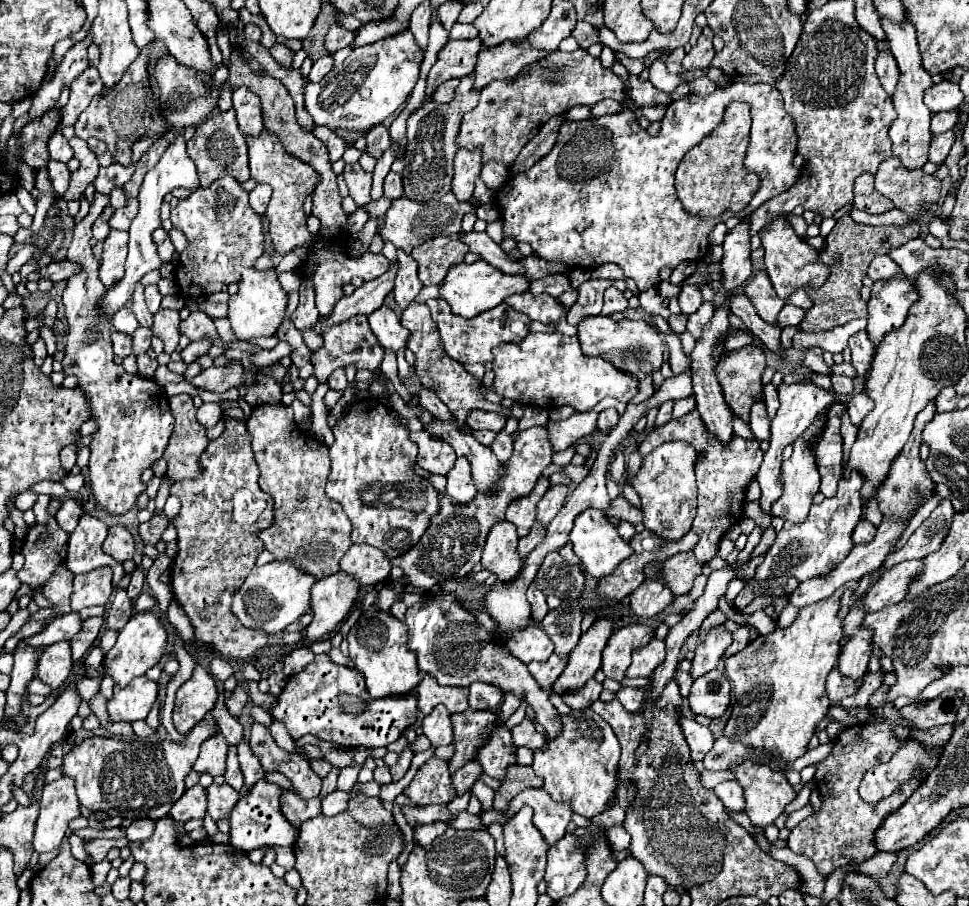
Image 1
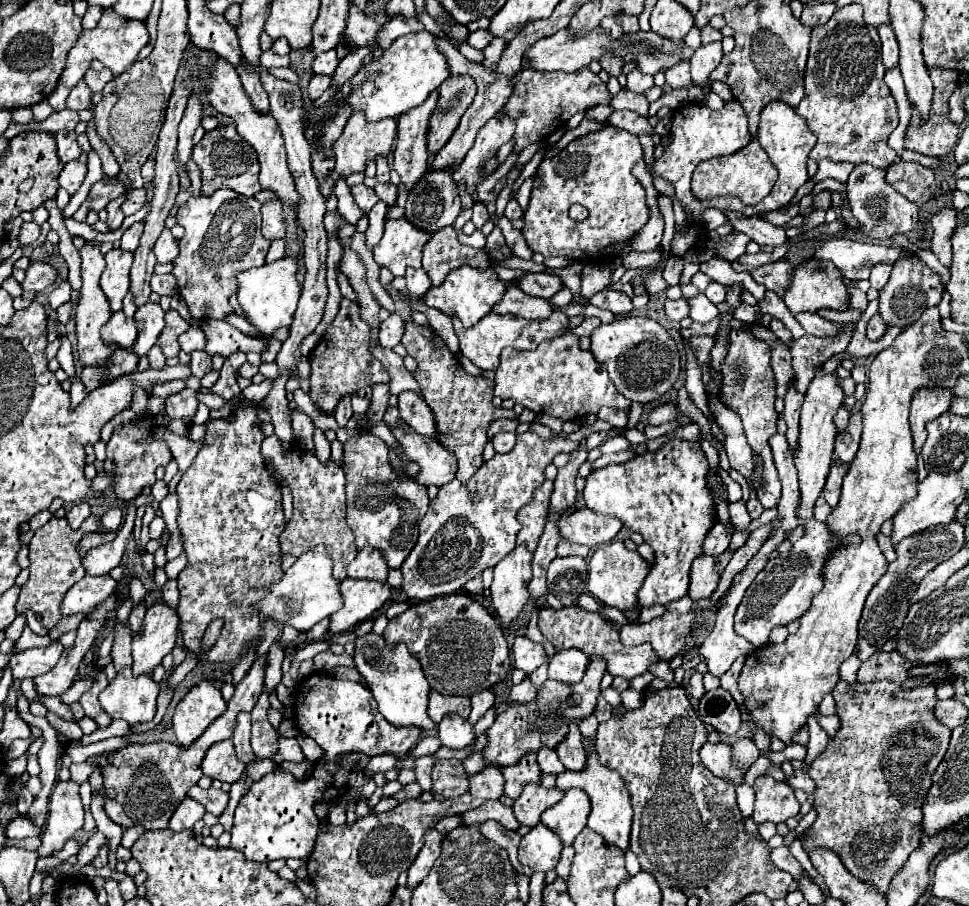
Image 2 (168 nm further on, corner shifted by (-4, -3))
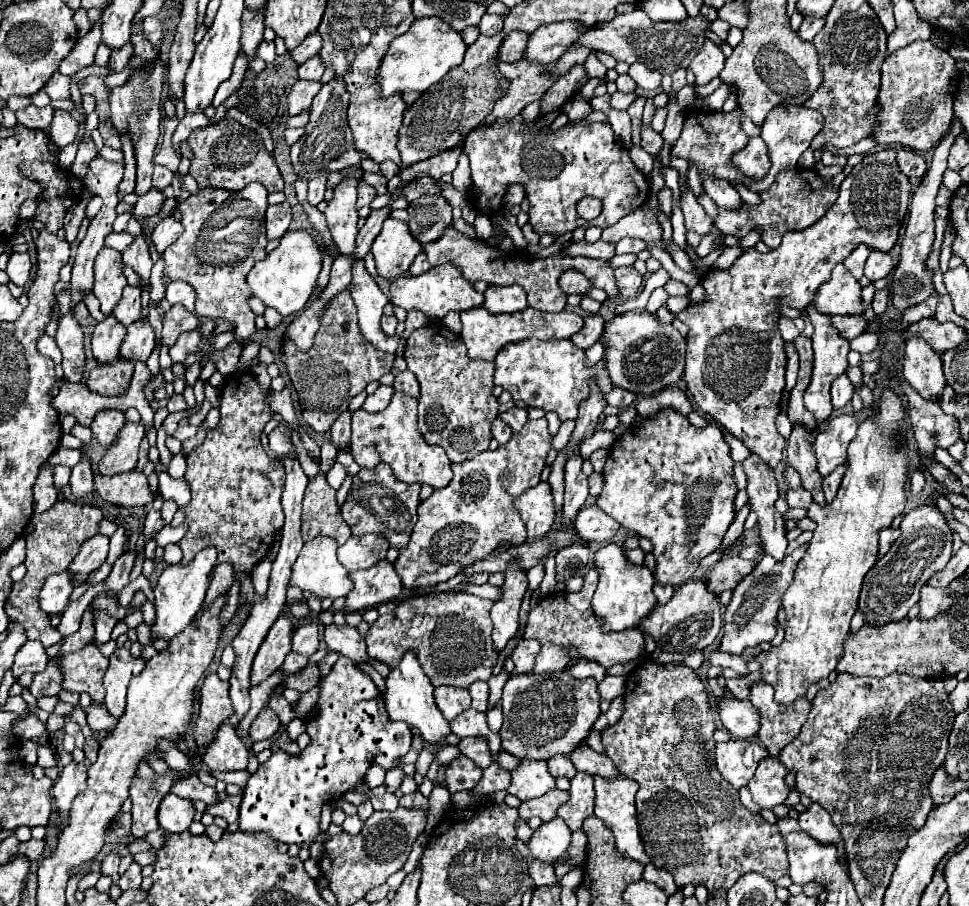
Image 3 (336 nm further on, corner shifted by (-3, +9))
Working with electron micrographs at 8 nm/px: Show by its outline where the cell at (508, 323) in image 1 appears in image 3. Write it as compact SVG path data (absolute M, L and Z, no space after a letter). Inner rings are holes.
M484 307L470 309L462 313L462 341L468 347L468 357L470 359L484 359L484 361L494 361L496 353L508 345L508 343L518 343L524 339L570 339L580 327L584 325L584 319L572 311L560 311L560 313L544 313L536 309L524 309L518 313L500 313L500 315L490 315Z

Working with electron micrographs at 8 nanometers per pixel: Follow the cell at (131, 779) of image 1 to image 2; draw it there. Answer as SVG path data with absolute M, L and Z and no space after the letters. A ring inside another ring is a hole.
M255 661L241 679L239 685L235 685L235 695L227 703L227 711L213 721L205 733L193 741L191 747L171 745L171 743L145 743L145 745L129 745L123 749L117 749L107 755L107 765L97 765L103 777L103 787L115 789L115 799L105 799L105 813L111 821L119 823L121 827L135 827L143 825L145 829L165 829L169 825L169 819L173 811L179 807L179 803L185 799L187 791L199 781L201 773L201 759L205 757L207 749L217 743L225 741L233 735L233 727L237 723L237 715L245 709L247 713L255 707L265 679L265 663Z

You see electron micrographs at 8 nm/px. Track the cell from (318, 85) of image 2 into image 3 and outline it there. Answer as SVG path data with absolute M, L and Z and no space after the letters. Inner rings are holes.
M296 81L290 95L288 95L288 115L300 115L302 111L306 111L312 103L312 99L316 97L316 93L320 91L320 83L318 81Z

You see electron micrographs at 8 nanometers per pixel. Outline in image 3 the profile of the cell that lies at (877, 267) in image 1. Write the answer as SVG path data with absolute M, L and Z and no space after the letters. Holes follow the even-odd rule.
M872 251L866 259L866 267L864 267L864 275L874 283L876 279L884 279L888 277L888 273L892 271L894 263L892 257L888 253L882 251Z

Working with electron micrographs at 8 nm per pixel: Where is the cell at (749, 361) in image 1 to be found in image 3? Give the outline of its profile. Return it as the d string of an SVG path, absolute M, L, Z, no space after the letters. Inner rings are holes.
M896 149L868 153L842 181L836 203L818 223L806 231L788 231L782 239L782 245L774 251L758 253L756 249L746 249L728 269L708 269L700 281L704 287L704 299L690 303L676 315L690 329L686 335L688 349L684 381L694 403L718 425L726 427L728 433L740 439L768 467L776 467L782 461L782 451L786 449L786 439L776 431L774 423L776 415L780 413L786 371L784 339L778 329L780 305L802 311L808 303L812 303L812 295L816 295L818 287L830 279L832 267L842 263L860 243L874 251L888 253L898 241L900 223L904 223L910 195L912 185L900 167L896 167Z

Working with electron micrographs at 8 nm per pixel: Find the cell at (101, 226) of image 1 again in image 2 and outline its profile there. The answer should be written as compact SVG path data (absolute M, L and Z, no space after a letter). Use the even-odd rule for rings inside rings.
M117 197L117 199L113 199L109 205L107 205L107 225L109 225L109 229L111 231L115 231L115 229L119 229L121 227L121 223L123 223L123 219L125 219L125 215L121 213L121 201L123 201L123 197Z

